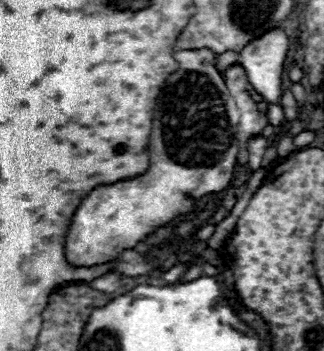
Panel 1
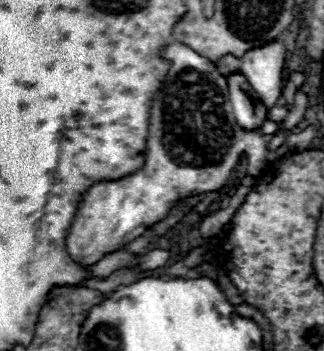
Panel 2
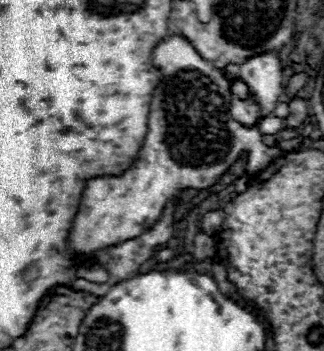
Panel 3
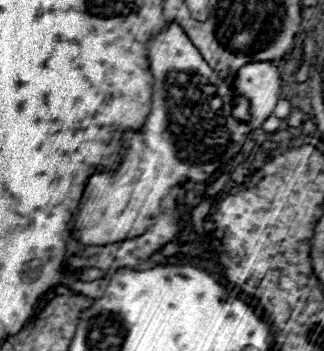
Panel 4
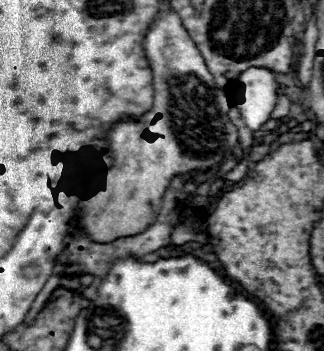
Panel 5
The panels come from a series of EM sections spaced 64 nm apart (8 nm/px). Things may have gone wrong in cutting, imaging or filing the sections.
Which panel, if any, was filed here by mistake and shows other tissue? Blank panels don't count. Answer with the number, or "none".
none

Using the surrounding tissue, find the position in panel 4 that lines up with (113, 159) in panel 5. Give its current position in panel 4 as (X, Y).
(113, 159)

